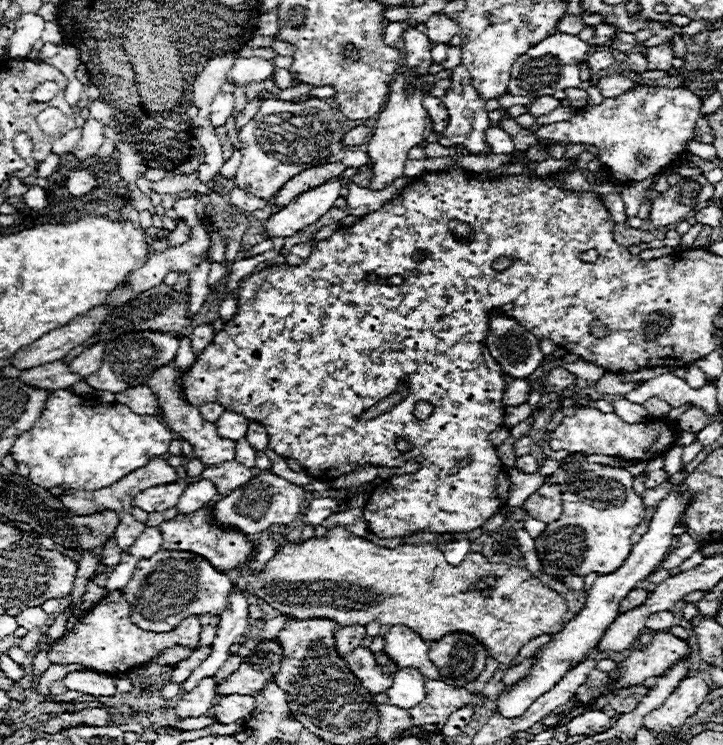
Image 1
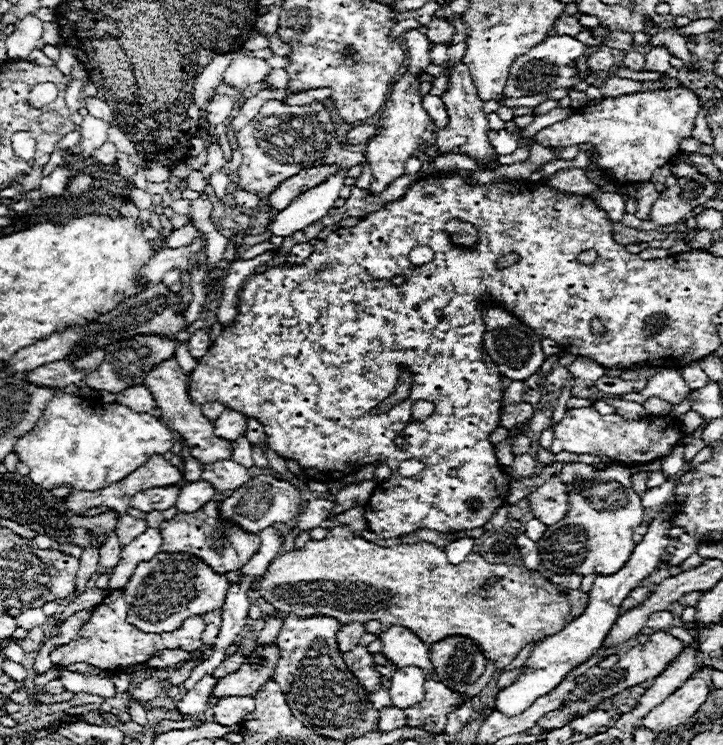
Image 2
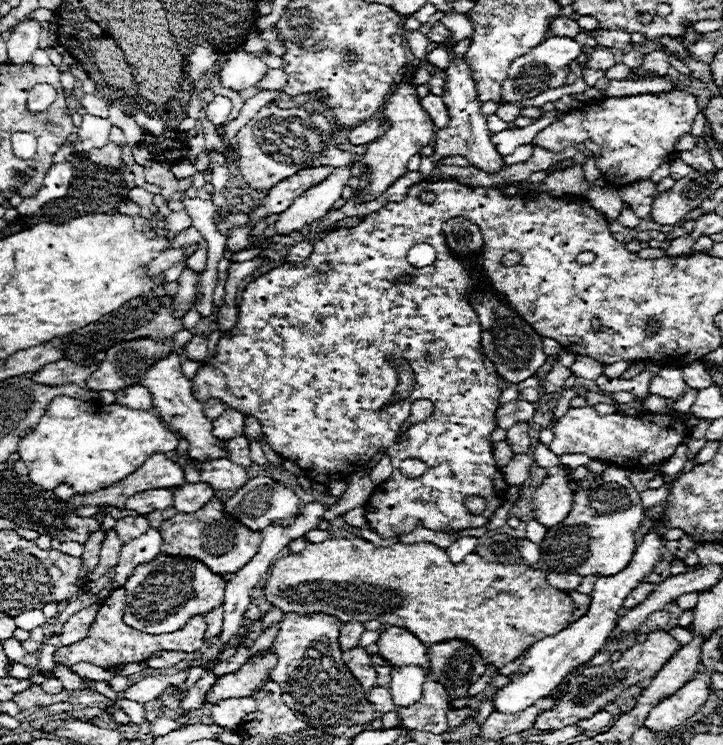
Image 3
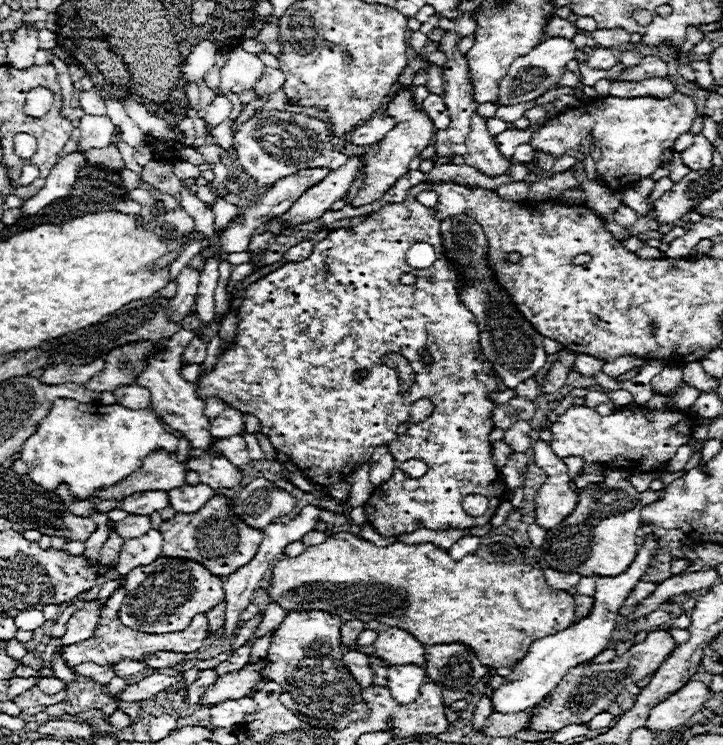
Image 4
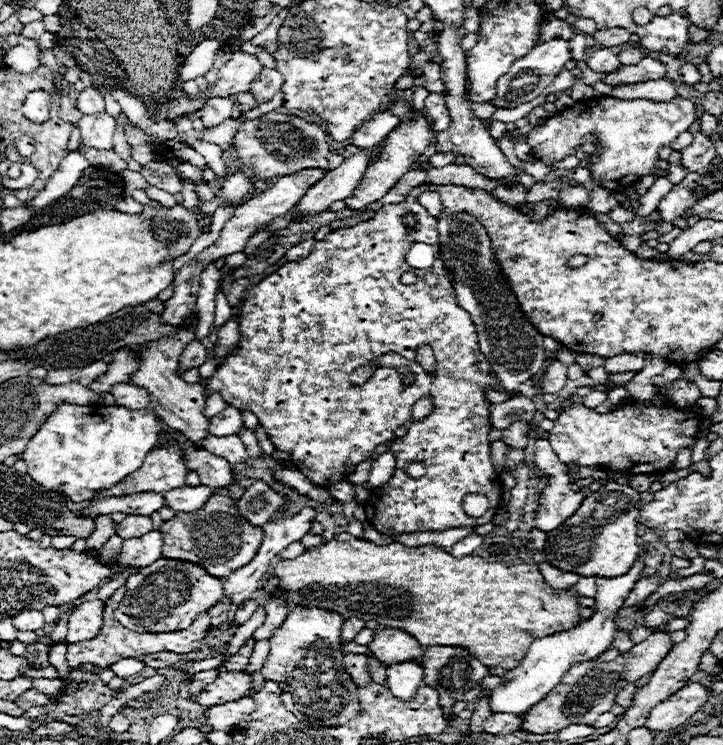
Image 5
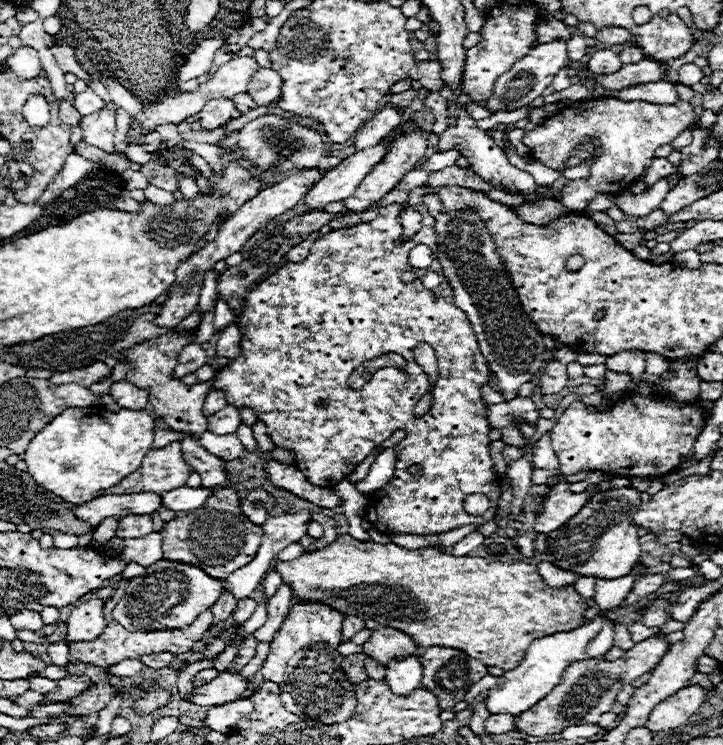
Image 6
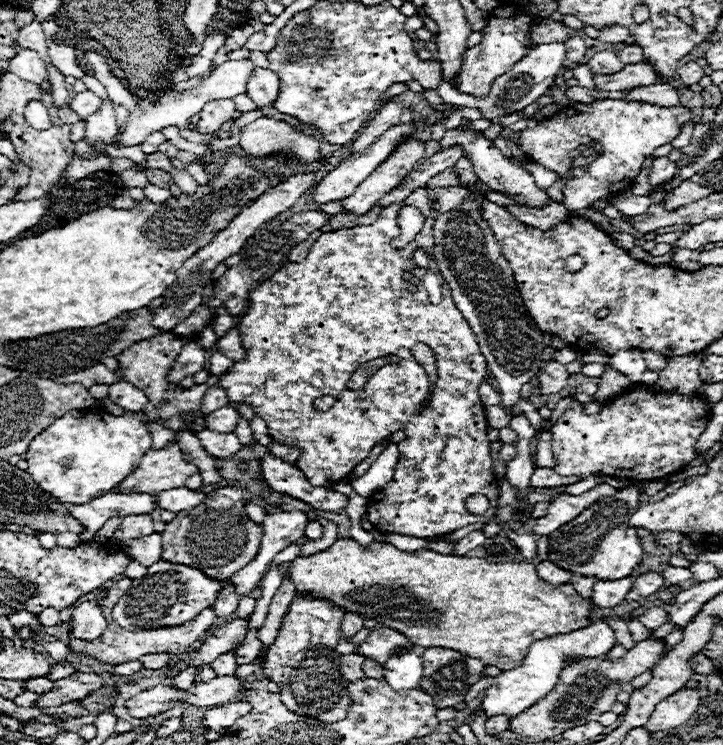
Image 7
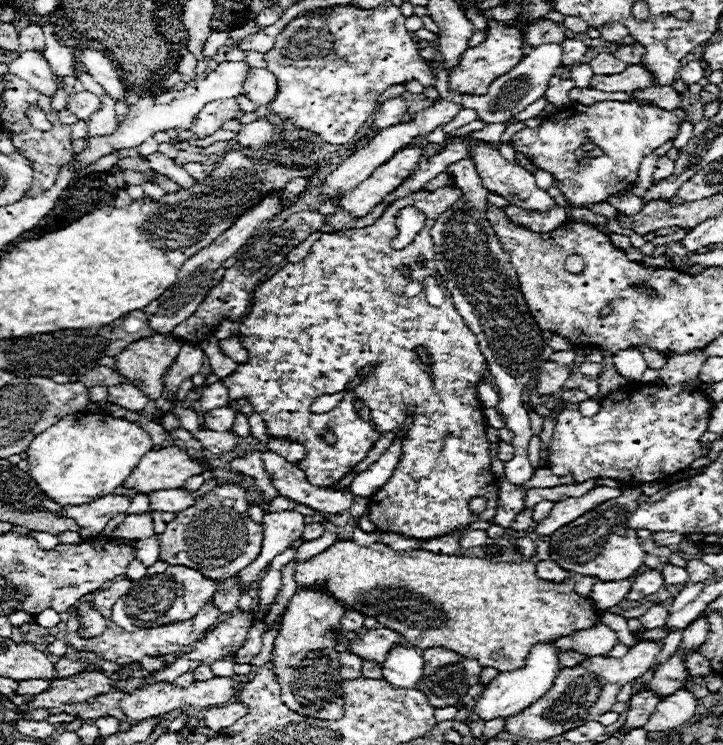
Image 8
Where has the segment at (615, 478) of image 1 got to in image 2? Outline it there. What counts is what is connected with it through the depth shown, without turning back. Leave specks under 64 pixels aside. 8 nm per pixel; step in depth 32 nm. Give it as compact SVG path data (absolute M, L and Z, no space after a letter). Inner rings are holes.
M564 462L560 468L560 480L566 484L570 510L562 518L562 522L548 526L544 536L536 542L542 566L552 574L614 574L618 572L634 550L632 534L634 528L644 518L644 506L640 496L632 488L630 470L624 466L606 466L604 470L596 470L586 462Z

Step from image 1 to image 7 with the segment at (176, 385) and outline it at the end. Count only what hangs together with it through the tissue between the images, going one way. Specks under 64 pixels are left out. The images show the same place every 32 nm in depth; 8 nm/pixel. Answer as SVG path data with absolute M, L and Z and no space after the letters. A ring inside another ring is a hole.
M166 332L166 334L160 334L160 336L154 336L154 338L148 338L148 340L132 344L130 348L126 348L118 356L118 362L124 366L124 380L146 392L148 400L154 404L156 414L160 416L160 420L164 422L166 428L176 430L176 432L178 430L188 430L186 424L184 424L184 414L190 412L194 416L194 428L192 430L194 432L202 432L202 430L206 430L206 420L204 420L204 414L200 412L202 398L204 398L206 390L216 384L218 378L215 375L211 375L207 382L194 385L188 390L168 382L168 372L174 366L176 358L178 358L178 354L180 354L180 350L182 350L182 346L186 342L192 342L192 340L186 340L182 336L174 336L172 332Z

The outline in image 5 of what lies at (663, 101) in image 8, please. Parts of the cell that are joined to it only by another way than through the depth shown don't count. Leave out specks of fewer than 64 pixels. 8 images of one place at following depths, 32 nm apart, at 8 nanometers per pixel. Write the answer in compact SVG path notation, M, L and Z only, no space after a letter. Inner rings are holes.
M666 78L660 80L646 80L636 84L622 84L612 88L614 98L634 100L634 98L648 98L648 100L672 100L676 96L674 84Z

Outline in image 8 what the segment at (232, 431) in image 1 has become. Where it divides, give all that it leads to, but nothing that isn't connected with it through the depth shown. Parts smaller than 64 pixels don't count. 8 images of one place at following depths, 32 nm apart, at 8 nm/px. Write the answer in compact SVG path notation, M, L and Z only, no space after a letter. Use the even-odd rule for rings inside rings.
M222 406L222 408L216 408L216 410L212 410L212 412L206 412L206 414L202 416L202 420L204 420L204 428L208 428L208 430L232 432L236 414L234 414L234 410L230 410L228 406Z

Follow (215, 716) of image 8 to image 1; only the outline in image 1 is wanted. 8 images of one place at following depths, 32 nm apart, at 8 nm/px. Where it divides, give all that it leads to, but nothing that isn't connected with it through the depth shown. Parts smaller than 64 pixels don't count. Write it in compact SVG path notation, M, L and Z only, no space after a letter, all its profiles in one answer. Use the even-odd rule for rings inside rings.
M230 694L222 696L212 708L212 714L220 724L230 724L240 718L246 718L254 710L254 696L248 694Z

